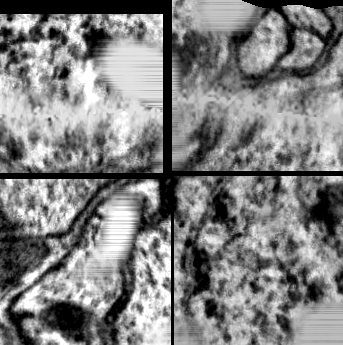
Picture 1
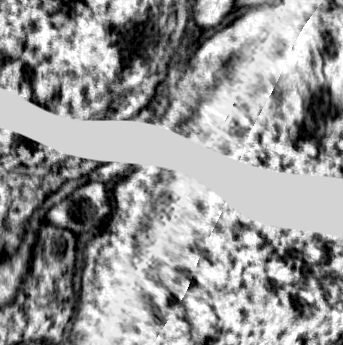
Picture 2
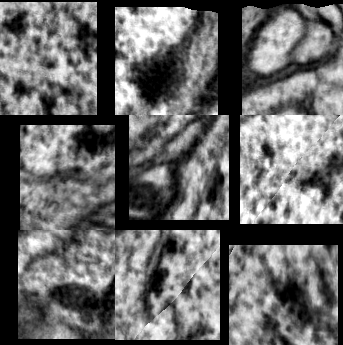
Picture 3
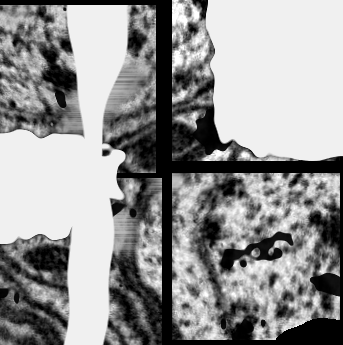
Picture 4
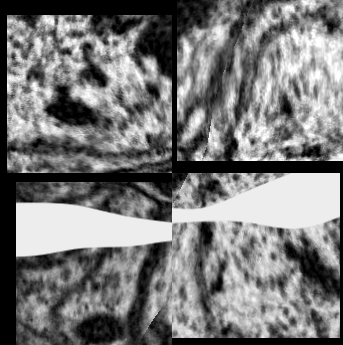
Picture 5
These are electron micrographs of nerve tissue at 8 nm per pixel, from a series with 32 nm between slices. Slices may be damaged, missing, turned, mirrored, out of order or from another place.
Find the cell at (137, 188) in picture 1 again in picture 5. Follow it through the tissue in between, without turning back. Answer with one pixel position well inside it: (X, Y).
(171, 188)

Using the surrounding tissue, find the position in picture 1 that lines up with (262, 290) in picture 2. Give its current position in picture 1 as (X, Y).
(279, 328)

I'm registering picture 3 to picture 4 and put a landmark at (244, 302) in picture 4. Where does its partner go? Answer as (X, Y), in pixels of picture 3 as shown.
(200, 325)

